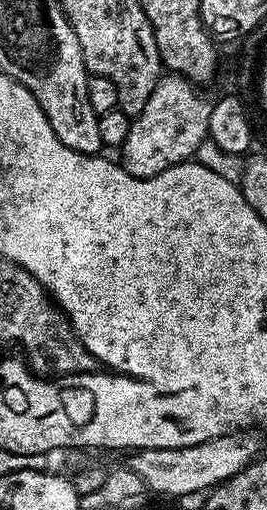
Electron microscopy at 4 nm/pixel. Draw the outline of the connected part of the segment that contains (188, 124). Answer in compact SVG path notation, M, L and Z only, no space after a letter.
M169 72L162 77L155 92L151 92L151 100L147 100L143 112L139 112L139 116L130 121L127 140L119 147L119 164L128 174L136 178L159 176L159 172L178 166L180 162L190 161L196 155L202 142L209 137L209 117L213 111L210 99L201 98L197 90L200 89L180 74Z

